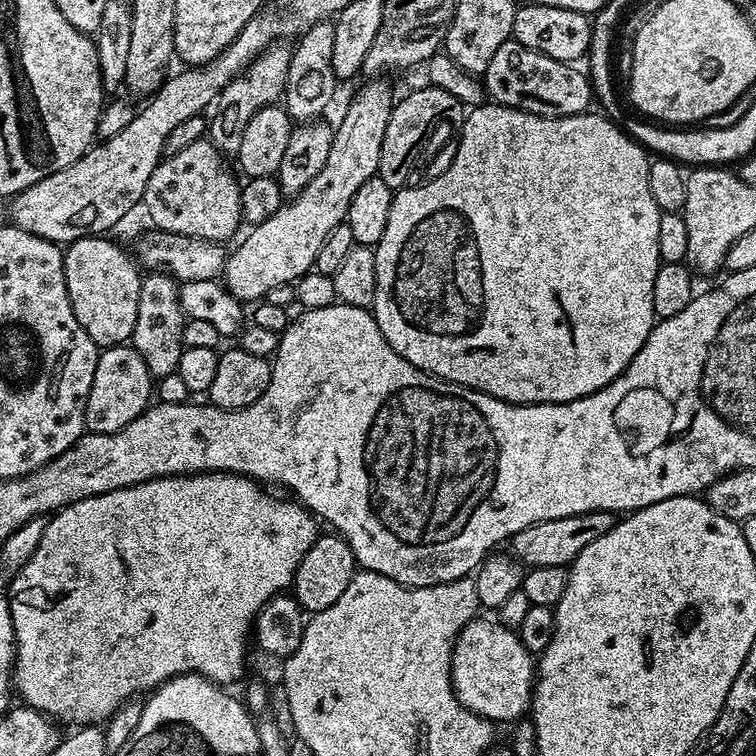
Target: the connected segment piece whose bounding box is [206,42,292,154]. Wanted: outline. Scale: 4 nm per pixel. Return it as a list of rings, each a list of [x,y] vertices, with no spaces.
[[[277,42],[272,47],[267,48],[250,61],[247,68],[240,75],[234,77],[226,87],[224,87],[218,97],[220,109],[213,114],[212,120],[207,121],[206,136],[212,141],[215,148],[219,148],[221,153],[232,154],[239,153],[242,146],[242,134],[246,126],[250,123],[250,118],[259,108],[266,108],[275,105],[284,95],[286,78],[290,70],[290,58],[292,57],[292,48],[283,43]]]

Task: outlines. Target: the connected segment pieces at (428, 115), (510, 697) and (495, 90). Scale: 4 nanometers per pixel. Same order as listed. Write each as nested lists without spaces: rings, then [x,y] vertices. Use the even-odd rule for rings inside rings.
[[[423,86],[416,88],[409,96],[404,96],[392,105],[390,122],[386,125],[386,134],[382,137],[382,154],[378,154],[378,170],[376,175],[394,190],[399,190],[413,179],[412,171],[420,160],[420,154],[427,146],[436,127],[447,116],[452,116],[456,111],[461,111],[462,106],[454,94],[446,94],[446,90]]]
[[[477,618],[470,621],[458,634],[452,651],[452,688],[456,692],[458,702],[466,706],[474,714],[486,720],[499,722],[510,720],[516,722],[529,711],[532,702],[532,686],[536,678],[537,661],[533,653],[522,646],[519,635],[513,629],[500,624],[499,619],[483,620]]]
[[[507,40],[498,46],[494,58],[490,58],[490,66],[482,73],[484,91],[495,103],[505,104],[511,108],[517,108],[530,114],[539,116],[578,116],[582,112],[589,111],[594,100],[592,83],[583,71],[576,69],[575,63],[567,60],[555,60],[538,50],[530,50],[522,46],[517,40]]]

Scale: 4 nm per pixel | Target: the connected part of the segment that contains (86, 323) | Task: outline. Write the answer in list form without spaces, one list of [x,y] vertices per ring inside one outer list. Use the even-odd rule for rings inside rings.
[[[87,236],[67,245],[64,252],[64,277],[74,318],[78,318],[82,330],[90,334],[100,350],[131,341],[134,322],[138,318],[138,294],[142,279],[137,261],[133,257],[132,261],[114,241],[108,239],[112,238]]]

